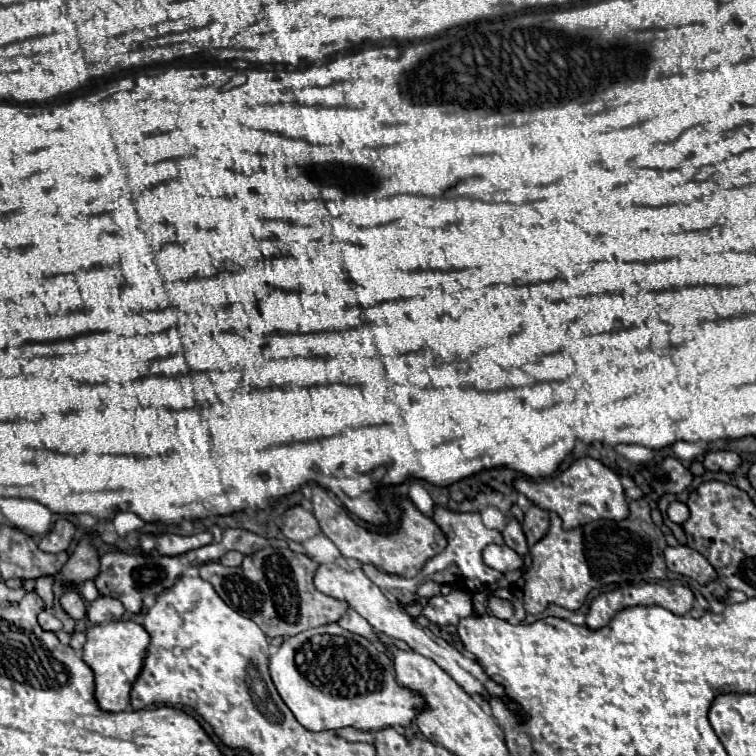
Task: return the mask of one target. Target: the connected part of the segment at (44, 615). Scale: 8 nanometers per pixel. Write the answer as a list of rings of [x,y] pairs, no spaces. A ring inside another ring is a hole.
[[[43,610],[39,614],[39,624],[41,624],[43,630],[53,630],[53,632],[59,632],[63,628],[63,624],[51,612],[47,612],[47,610]]]

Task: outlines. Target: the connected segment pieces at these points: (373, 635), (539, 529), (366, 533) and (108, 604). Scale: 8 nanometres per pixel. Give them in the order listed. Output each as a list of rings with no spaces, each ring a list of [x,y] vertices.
[[[351,608],[341,616],[341,620],[339,620],[337,624],[339,624],[341,628],[353,632],[353,634],[359,634],[359,636],[371,640],[371,642],[379,642],[379,636],[377,636],[377,632],[373,630],[373,626],[371,626],[363,616],[359,616],[355,610],[351,610]]]
[[[531,504],[523,518],[523,532],[527,536],[529,548],[547,532],[547,528],[549,528],[549,512]]]
[[[315,484],[313,486],[313,514],[321,526],[321,532],[339,548],[339,552],[345,558],[355,558],[363,564],[373,564],[375,568],[389,572],[389,574],[397,574],[397,576],[405,576],[405,578],[413,578],[421,572],[425,560],[433,558],[435,554],[439,554],[445,546],[445,534],[441,532],[441,528],[423,512],[419,512],[415,508],[415,504],[409,498],[395,498],[393,502],[401,508],[401,522],[399,528],[395,532],[371,532],[363,526],[359,526],[357,522],[353,522],[351,518],[345,518],[345,508],[337,502],[329,502],[329,492]]]
[[[99,596],[97,600],[93,600],[87,608],[87,618],[91,620],[91,624],[103,624],[109,620],[119,620],[123,616],[125,608],[119,600],[111,598],[111,596]]]

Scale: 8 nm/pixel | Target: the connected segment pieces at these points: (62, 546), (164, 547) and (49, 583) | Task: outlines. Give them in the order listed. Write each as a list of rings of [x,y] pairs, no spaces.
[[[59,518],[53,528],[39,538],[39,548],[43,552],[51,552],[51,554],[57,554],[57,552],[63,552],[69,548],[73,536],[75,536],[75,524],[71,524],[69,520],[65,518]]]
[[[199,532],[193,536],[179,536],[179,534],[141,534],[141,548],[143,552],[151,552],[151,548],[159,554],[179,556],[187,550],[201,548],[213,542],[211,532]]]
[[[51,576],[39,578],[35,584],[35,592],[45,600],[47,606],[51,606],[53,604],[53,578]]]

